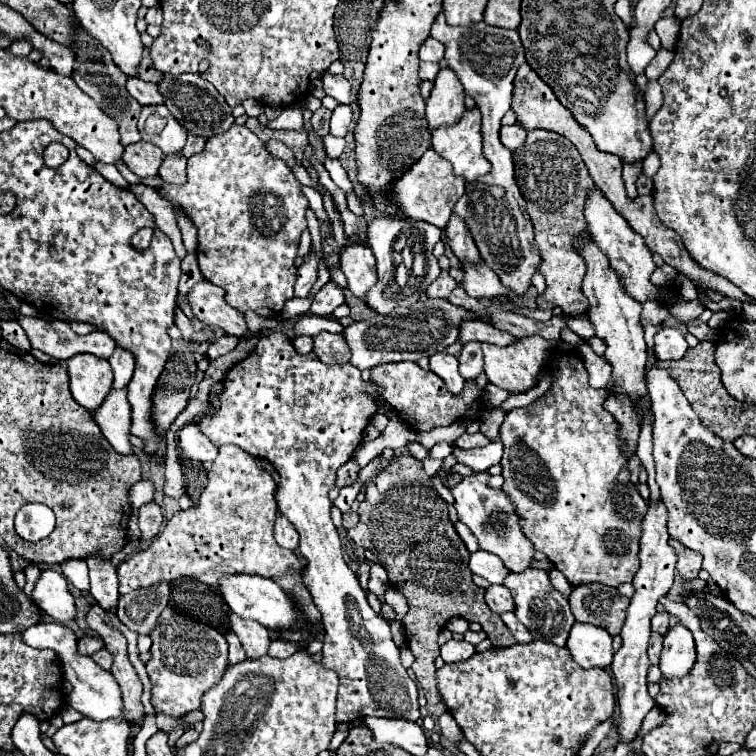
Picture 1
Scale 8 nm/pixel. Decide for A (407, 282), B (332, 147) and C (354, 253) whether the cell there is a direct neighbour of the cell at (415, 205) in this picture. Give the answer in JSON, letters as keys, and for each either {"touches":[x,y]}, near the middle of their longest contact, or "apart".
{"A":{"touches":[425,221]},"B":"apart","C":"apart"}

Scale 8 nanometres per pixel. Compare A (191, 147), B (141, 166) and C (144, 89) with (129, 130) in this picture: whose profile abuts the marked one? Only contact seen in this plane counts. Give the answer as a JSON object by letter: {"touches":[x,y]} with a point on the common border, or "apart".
{"A":"apart","B":{"touches":[133,143]},"C":{"touches":[131,95]}}

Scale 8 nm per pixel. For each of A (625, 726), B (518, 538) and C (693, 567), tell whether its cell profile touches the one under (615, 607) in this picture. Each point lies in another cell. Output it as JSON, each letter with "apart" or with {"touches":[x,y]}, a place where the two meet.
{"A":{"touches":[625,616]},"B":"apart","C":"apart"}

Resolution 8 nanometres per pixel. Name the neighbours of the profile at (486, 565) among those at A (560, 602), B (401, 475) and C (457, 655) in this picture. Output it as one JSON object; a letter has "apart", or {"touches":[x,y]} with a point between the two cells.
{"A":{"touches":[506,578]},"B":{"touches":[468,564]},"C":"apart"}

